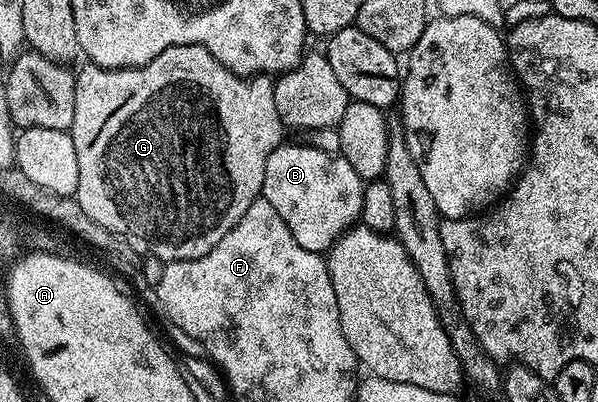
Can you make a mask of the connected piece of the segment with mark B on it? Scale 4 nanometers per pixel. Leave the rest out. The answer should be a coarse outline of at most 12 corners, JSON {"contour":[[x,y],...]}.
{"contour":[[314,145],[268,155],[260,195],[304,251],[361,218],[352,163]]}

